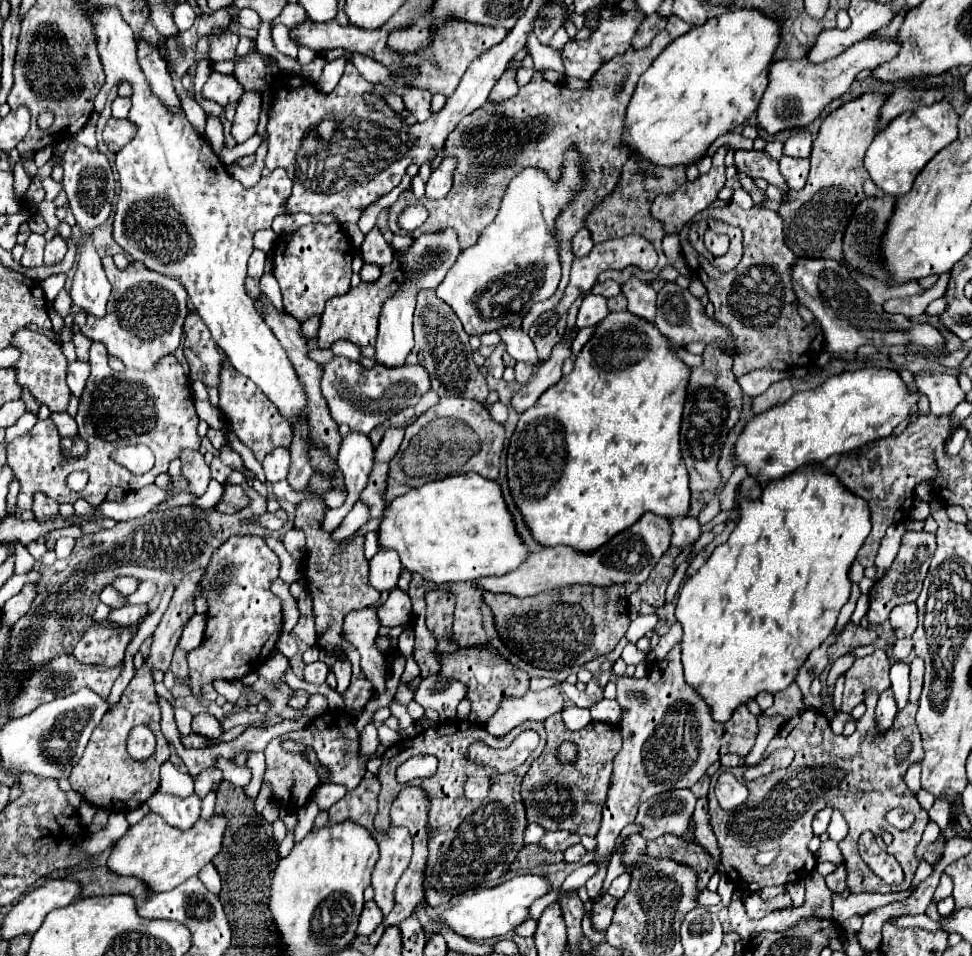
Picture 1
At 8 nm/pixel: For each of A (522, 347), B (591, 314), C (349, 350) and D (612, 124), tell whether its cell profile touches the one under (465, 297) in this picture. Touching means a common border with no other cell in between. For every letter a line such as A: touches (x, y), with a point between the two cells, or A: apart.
A: touches (504, 326)
B: apart
C: apart
D: touches (558, 258)

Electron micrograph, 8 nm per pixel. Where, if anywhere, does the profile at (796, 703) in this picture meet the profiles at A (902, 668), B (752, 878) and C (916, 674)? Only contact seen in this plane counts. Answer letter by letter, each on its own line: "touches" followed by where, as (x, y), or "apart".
A: apart
B: touches (795, 715)
C: apart

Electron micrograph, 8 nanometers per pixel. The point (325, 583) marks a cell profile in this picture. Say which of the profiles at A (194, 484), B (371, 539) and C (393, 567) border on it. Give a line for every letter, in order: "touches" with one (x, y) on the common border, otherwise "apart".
A: apart
B: touches (363, 550)
C: touches (368, 580)

